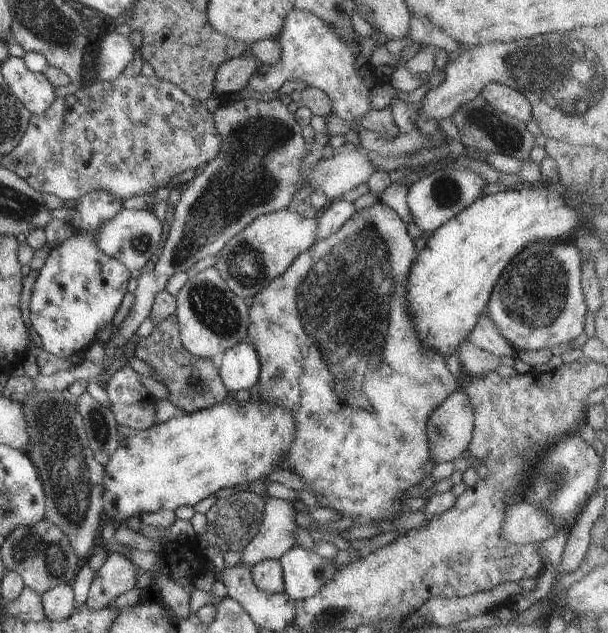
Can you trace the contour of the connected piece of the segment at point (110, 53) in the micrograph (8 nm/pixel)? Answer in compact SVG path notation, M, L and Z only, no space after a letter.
M117 32L106 35L102 39L96 66L98 81L113 81L121 76L138 53L139 47L134 46L129 37L124 37Z

